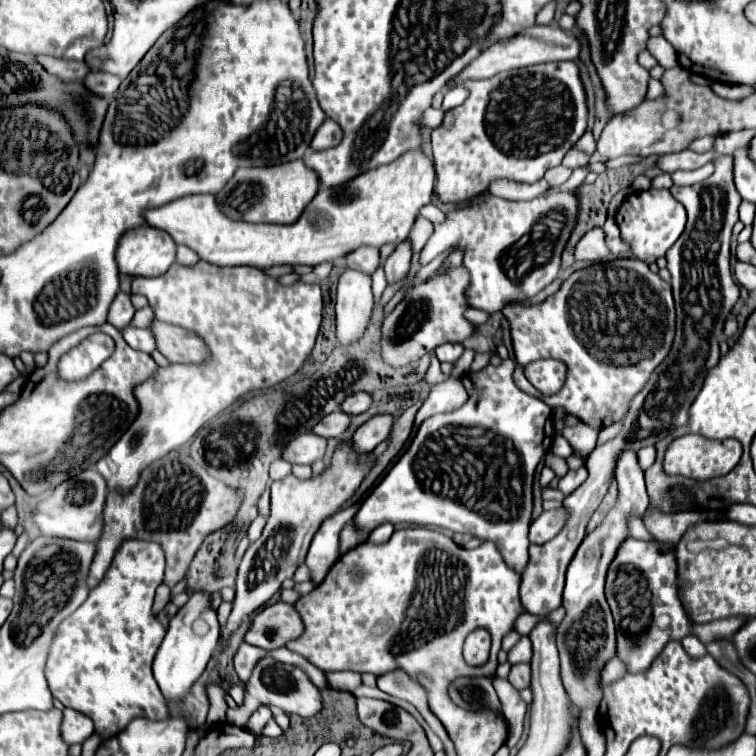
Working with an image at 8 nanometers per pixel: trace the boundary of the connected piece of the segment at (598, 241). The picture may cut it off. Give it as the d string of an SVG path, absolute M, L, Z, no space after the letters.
M601 228L589 230L575 248L577 260L587 262L607 262L609 260L609 248L605 244L605 232Z

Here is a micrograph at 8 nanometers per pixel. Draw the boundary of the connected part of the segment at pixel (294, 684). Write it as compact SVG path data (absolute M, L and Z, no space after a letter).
M263 658L255 670L253 676L247 682L247 692L245 692L245 702L241 708L229 710L227 712L227 720L237 724L237 726L245 726L247 718L251 716L251 712L257 706L263 704L273 704L281 710L285 710L287 714L297 714L301 718L311 718L313 714L319 714L323 702L321 702L321 692L319 688L311 682L311 678L299 668L299 666L289 666L289 664L281 664L273 658Z

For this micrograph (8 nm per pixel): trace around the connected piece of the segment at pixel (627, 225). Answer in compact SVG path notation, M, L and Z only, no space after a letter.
M649 188L643 192L631 194L625 200L625 204L619 208L615 222L621 230L621 238L631 246L631 252L639 260L653 264L659 256L665 256L665 252L681 236L681 232L685 230L687 214L685 214L685 208L681 206L681 202L677 202L669 190Z

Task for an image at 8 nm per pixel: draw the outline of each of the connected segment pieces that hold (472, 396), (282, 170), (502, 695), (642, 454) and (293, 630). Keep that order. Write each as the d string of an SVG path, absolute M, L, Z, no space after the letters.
M503 360L499 366L489 364L479 372L467 372L461 378L463 386L469 392L469 400L455 412L427 418L417 430L405 454L361 504L359 512L353 518L353 526L359 530L361 542L365 542L369 534L385 522L439 526L451 532L471 534L481 540L493 542L503 554L505 564L523 574L529 562L527 530L533 510L533 474L539 460L549 450L549 444L555 438L555 430L553 410L539 398L533 398L519 390L513 382L513 370L515 362Z
M293 160L289 164L267 168L239 168L227 186L217 194L217 204L219 208L225 208L225 214L245 214L245 222L293 224L305 206L315 198L317 190L317 174L305 168L303 160Z
M493 676L491 678L497 696L503 704L503 712L507 718L507 726L509 726L509 734L507 734L507 746L513 748L519 740L521 740L521 732L523 732L523 722L525 722L525 714L527 714L527 704L521 698L519 690L513 690L513 686L509 686L507 678L499 678Z
M645 446L645 448L637 450L637 460L639 460L641 470L647 470L655 462L655 448L653 446Z
M275 602L271 606L265 606L253 618L249 632L245 634L245 642L265 650L275 650L299 638L303 630L305 624L301 622L301 616L297 614L295 606L285 602Z

